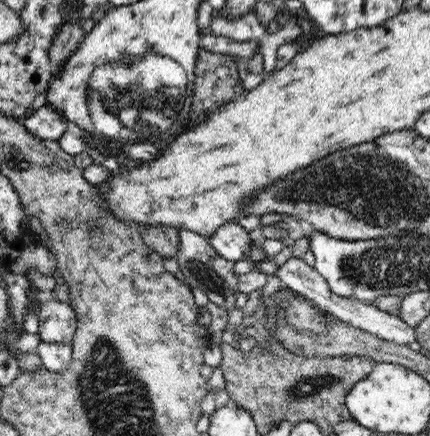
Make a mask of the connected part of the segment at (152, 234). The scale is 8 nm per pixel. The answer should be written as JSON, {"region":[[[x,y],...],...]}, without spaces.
{"region":[[[144,227],[141,237],[146,246],[162,258],[178,259],[181,248],[180,231],[171,227]]]}

